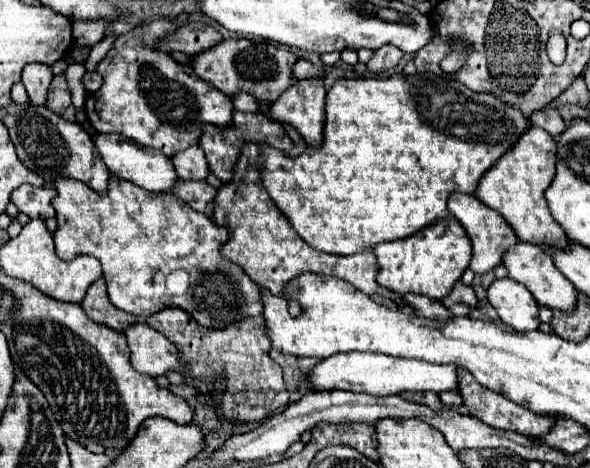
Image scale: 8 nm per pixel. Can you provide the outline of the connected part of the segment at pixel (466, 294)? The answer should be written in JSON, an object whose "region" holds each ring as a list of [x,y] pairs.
{"region":[[[458,281],[454,285],[454,289],[450,291],[450,295],[444,297],[444,305],[454,315],[460,315],[460,317],[468,317],[470,311],[476,307],[476,303],[478,303],[478,297],[476,297],[474,289],[470,285],[464,285],[462,281]]]}

